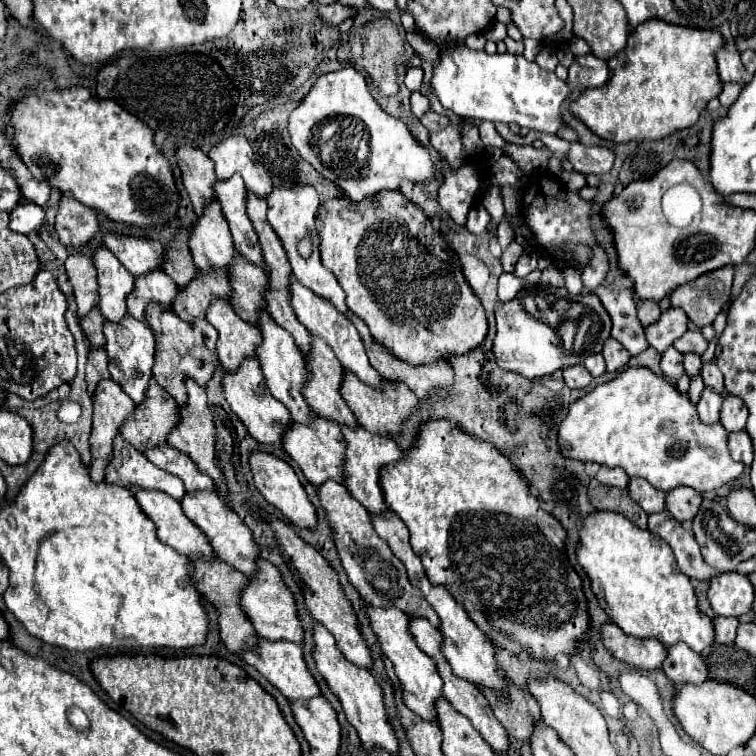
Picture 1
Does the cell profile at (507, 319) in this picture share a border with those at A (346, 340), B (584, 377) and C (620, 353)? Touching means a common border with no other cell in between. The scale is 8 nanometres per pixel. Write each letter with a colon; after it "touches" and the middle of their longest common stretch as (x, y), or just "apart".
A: apart
B: touches (571, 365)
C: touches (603, 344)

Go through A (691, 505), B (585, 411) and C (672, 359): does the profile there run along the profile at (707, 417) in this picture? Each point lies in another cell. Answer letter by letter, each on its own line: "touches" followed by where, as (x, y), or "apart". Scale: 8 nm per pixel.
A: apart
B: touches (702, 421)
C: apart

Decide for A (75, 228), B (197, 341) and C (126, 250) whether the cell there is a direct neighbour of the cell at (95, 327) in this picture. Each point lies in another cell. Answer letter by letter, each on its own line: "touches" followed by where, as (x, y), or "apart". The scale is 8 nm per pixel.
A: apart
B: apart
C: apart

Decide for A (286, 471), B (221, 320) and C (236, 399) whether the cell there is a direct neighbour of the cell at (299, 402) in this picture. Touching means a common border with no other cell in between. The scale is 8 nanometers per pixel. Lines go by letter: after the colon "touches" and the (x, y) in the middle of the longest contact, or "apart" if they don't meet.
A: apart
B: touches (259, 340)
C: touches (270, 390)

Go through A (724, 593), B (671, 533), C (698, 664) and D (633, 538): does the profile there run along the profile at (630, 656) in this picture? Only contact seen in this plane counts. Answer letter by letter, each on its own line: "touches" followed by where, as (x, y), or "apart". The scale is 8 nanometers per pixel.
A: apart
B: apart
C: touches (665, 657)
D: touches (635, 635)

